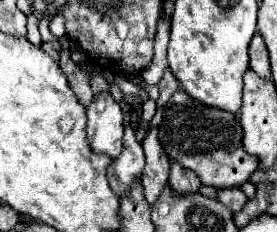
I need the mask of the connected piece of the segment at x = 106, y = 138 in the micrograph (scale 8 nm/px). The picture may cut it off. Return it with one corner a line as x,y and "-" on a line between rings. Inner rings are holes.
100,93
86,109
86,115
88,115
88,143
92,151
116,159
122,151
124,137
122,107
112,99
110,93

